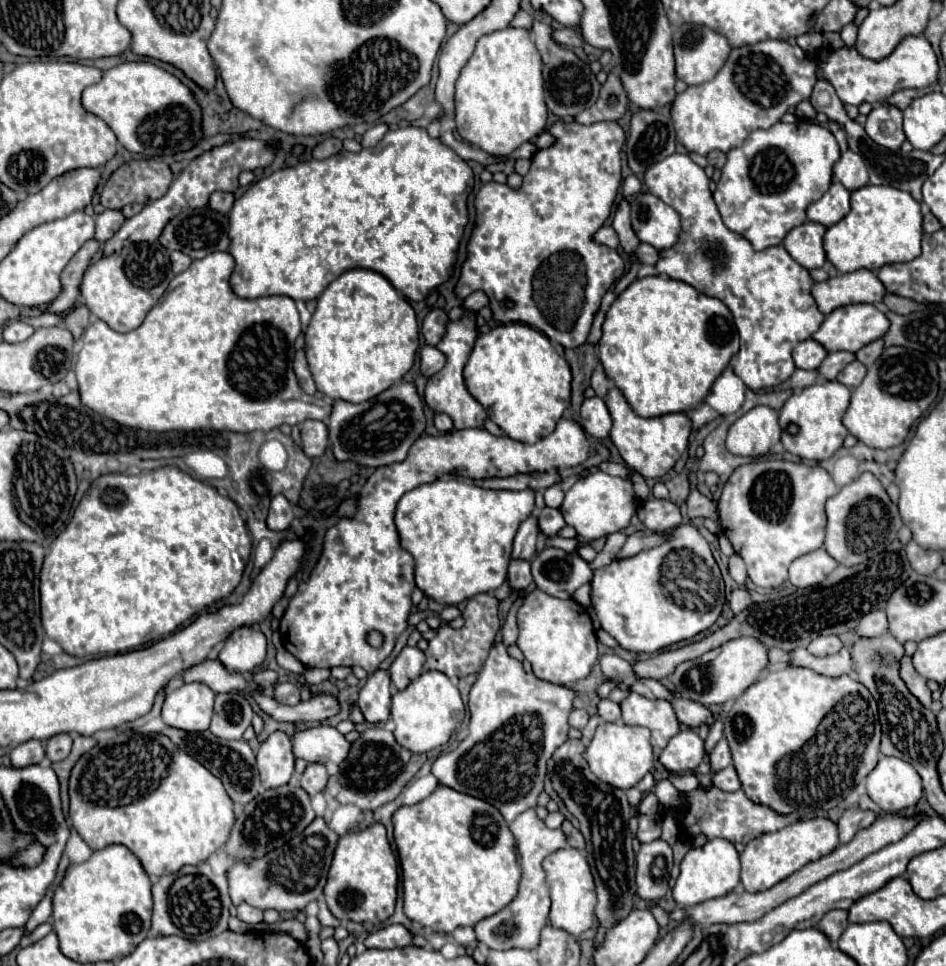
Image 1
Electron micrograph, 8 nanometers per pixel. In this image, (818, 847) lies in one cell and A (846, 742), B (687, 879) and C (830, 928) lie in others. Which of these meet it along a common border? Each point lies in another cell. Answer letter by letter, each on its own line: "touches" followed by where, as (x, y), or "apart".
A: touches (815, 817)
B: touches (739, 870)
C: apart

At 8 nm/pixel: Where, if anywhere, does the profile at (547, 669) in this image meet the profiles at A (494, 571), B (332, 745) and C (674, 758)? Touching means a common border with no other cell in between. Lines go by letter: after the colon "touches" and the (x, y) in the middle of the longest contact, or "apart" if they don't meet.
A: apart
B: apart
C: apart

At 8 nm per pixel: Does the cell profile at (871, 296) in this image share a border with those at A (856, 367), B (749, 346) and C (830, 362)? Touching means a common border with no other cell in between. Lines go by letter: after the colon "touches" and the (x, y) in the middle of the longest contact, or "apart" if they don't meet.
A: apart
B: touches (815, 301)
C: apart

